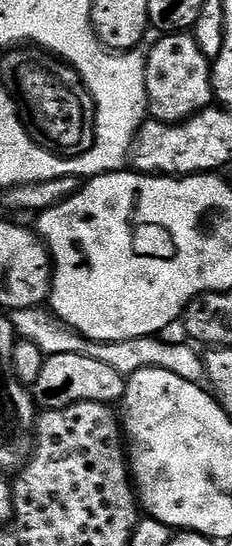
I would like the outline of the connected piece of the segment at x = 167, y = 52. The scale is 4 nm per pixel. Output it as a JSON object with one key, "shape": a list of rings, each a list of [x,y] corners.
{"shape":[[[165,33],[143,59],[145,102],[152,118],[161,123],[181,123],[214,102],[213,68],[189,33]]]}

